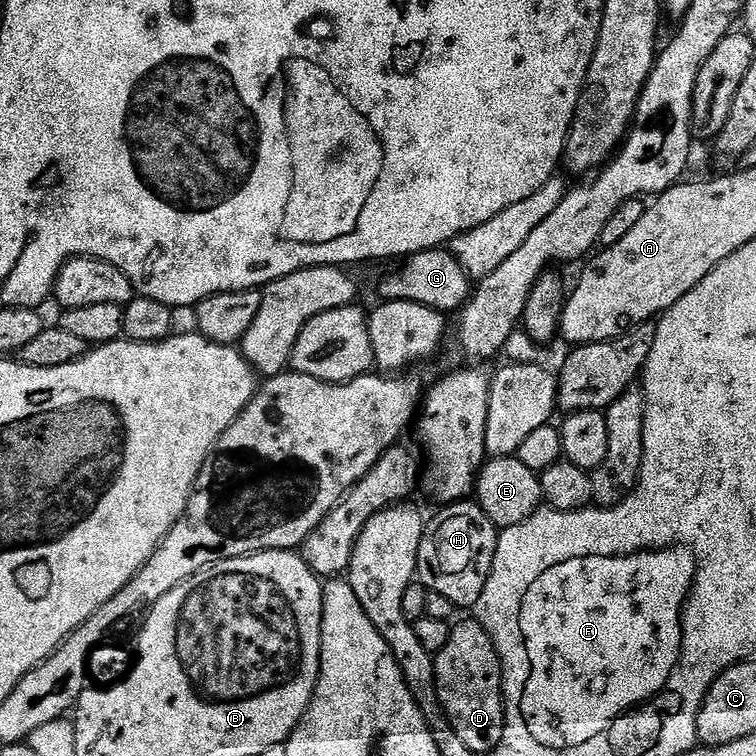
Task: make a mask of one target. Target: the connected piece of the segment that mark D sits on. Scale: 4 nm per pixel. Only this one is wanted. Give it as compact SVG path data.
M475 618L457 619L446 646L435 653L436 696L458 738L477 754L491 754L502 742L504 729L504 689L500 678L500 659L490 634Z

